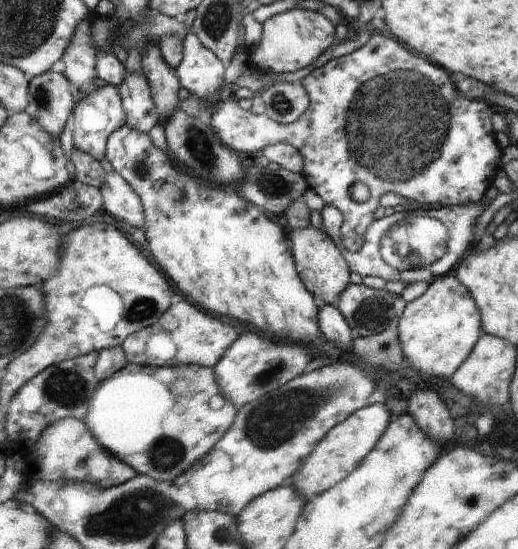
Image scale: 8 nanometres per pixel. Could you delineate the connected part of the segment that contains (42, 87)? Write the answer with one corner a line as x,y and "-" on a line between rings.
48,71
30,81
29,106
26,114
32,117
52,138
59,138
72,117
74,99
70,83
60,73

